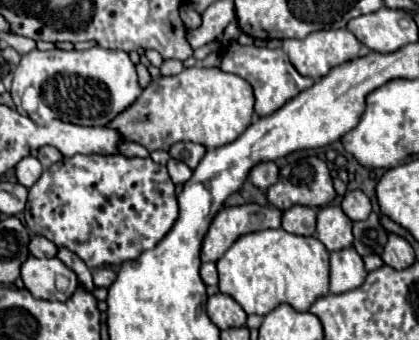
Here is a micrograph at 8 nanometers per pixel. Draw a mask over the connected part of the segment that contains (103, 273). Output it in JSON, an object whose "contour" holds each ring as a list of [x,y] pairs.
{"contour":[[[97,268],[97,270],[93,270],[95,286],[109,288],[109,286],[115,282],[115,278],[117,278],[117,274],[115,274],[111,268]]]}

